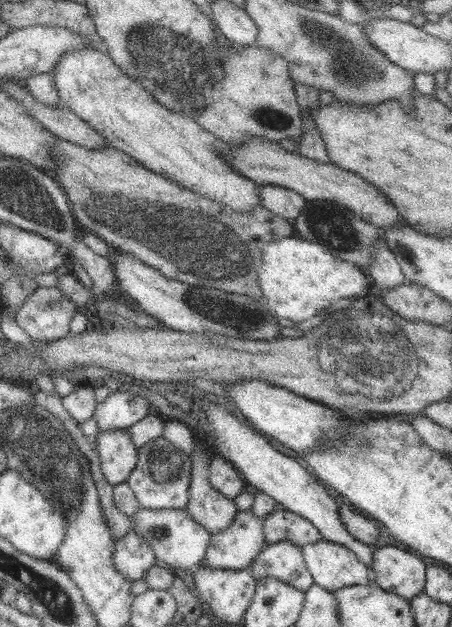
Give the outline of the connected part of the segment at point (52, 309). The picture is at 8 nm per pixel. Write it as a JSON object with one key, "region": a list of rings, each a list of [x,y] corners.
{"region":[[[39,287],[17,310],[17,324],[35,343],[70,336],[69,324],[78,306],[56,287]]]}

